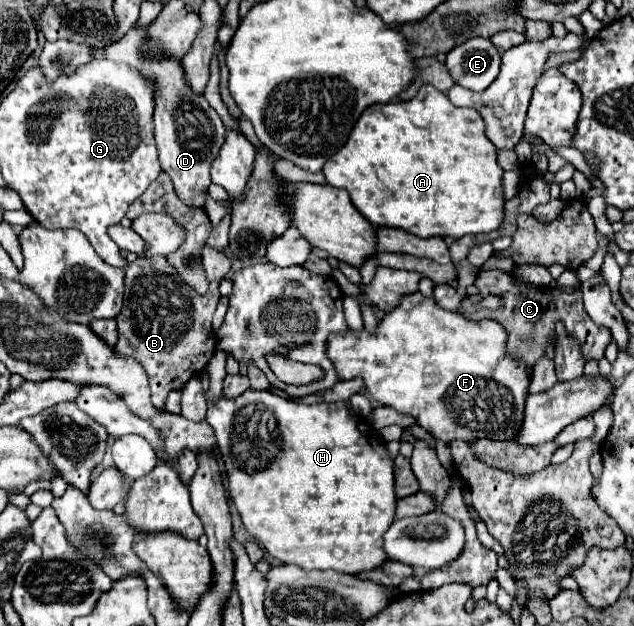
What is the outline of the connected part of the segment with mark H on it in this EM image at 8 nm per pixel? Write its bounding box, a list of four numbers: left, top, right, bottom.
[207,389,393,575]

